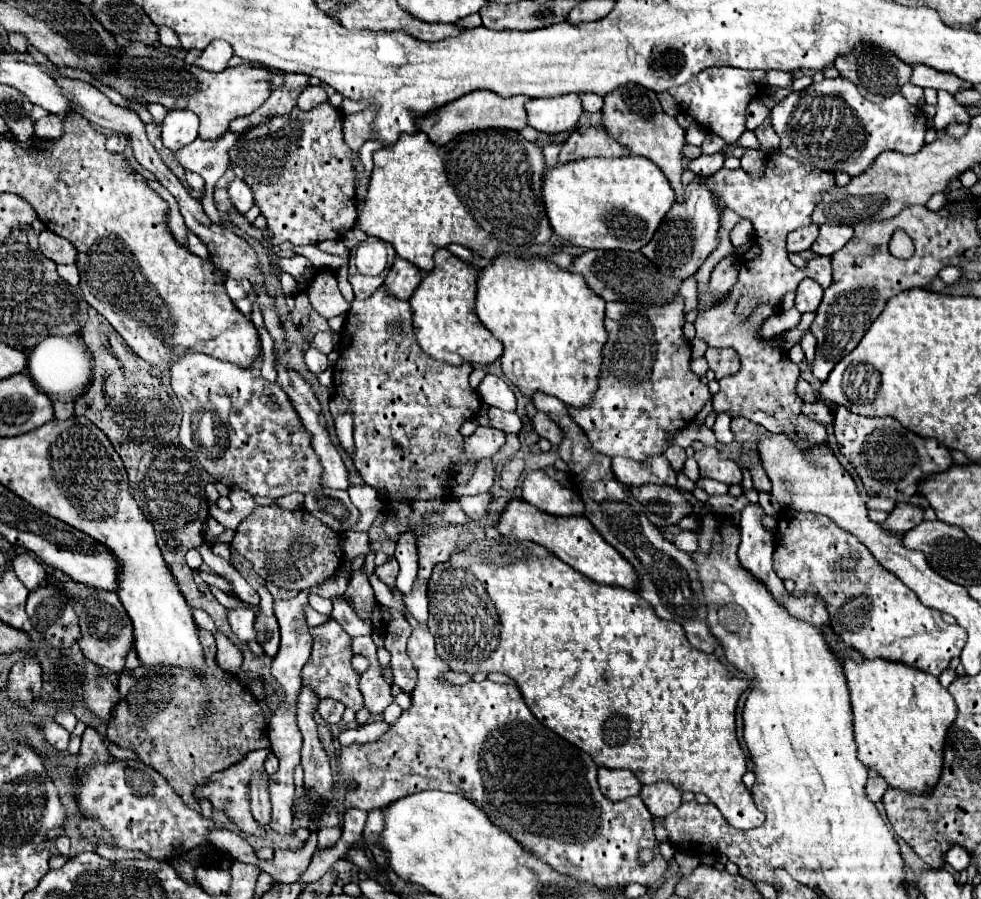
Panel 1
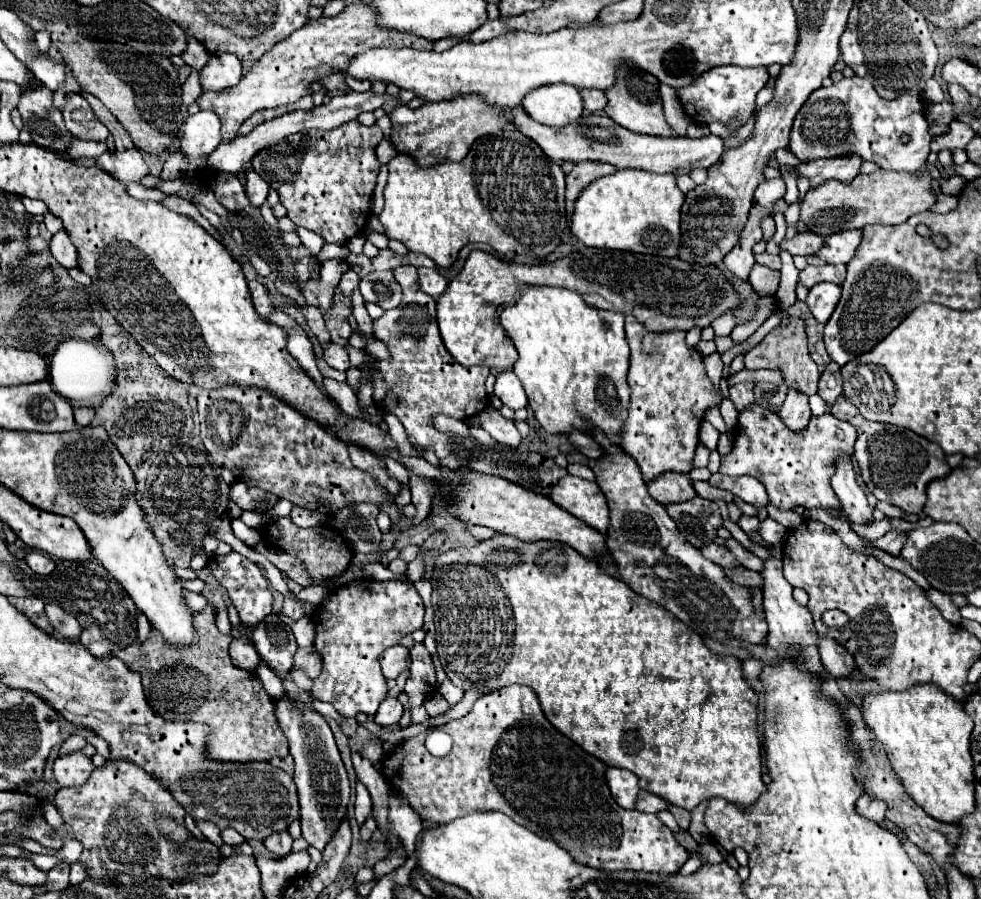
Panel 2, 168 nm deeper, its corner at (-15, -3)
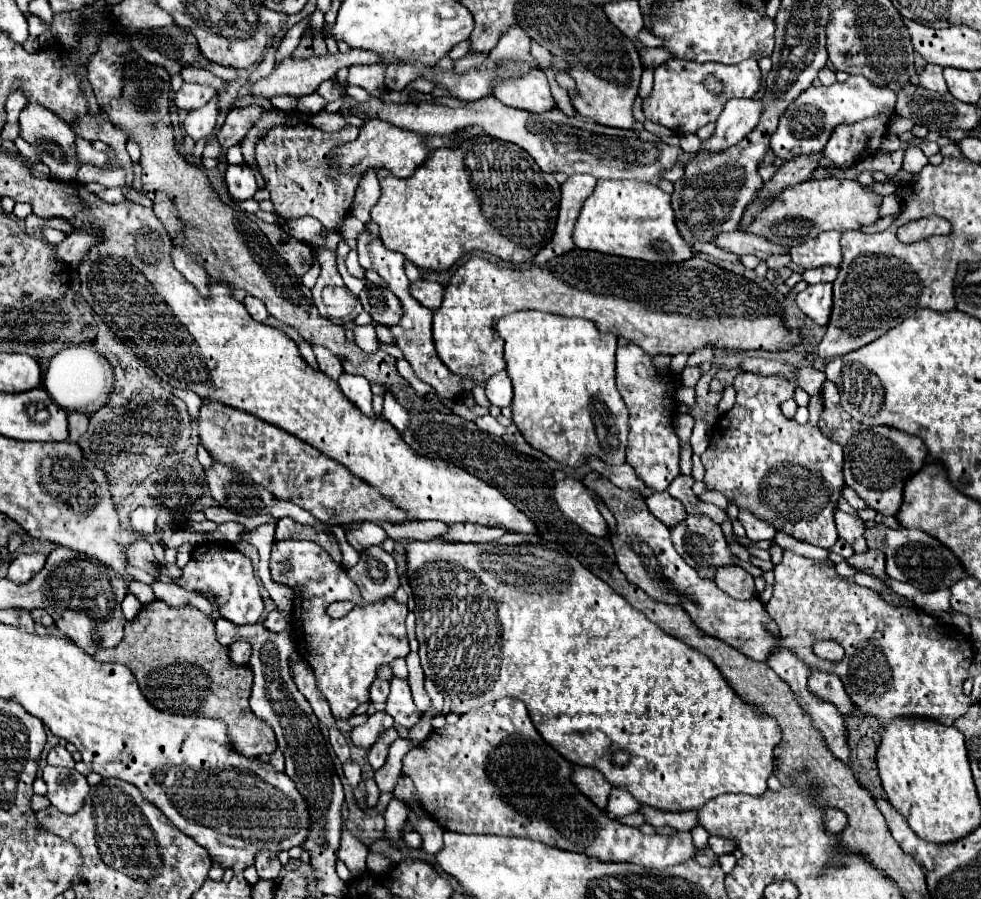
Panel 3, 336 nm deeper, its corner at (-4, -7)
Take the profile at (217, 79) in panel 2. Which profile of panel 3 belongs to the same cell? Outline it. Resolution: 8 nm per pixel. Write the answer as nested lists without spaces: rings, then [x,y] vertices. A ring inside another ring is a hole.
[[[184,83],[182,89],[174,97],[174,105],[182,111],[194,111],[194,109],[200,109],[202,105],[206,105],[214,95],[216,95],[216,91],[208,85]]]

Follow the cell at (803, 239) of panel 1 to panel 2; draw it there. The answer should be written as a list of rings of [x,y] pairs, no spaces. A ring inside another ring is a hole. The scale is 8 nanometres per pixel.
[[[799,233],[795,235],[793,239],[783,239],[781,241],[781,249],[789,251],[791,255],[803,255],[803,257],[809,257],[809,255],[815,255],[823,245],[823,237],[817,235],[817,233]]]

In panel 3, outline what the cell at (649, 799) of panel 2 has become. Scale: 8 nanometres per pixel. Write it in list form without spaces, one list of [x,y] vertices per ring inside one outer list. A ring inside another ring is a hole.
[[[614,787],[612,793],[610,793],[610,799],[608,799],[608,815],[612,817],[624,817],[624,815],[630,815],[630,813],[636,813],[638,811],[638,801],[624,789],[618,789]]]

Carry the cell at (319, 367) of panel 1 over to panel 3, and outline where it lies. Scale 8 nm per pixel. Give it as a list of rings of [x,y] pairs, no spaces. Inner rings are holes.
[[[316,345],[316,347],[314,347],[314,353],[316,353],[318,367],[320,367],[322,373],[326,373],[326,375],[332,377],[332,379],[338,379],[338,377],[344,373],[340,359],[338,359],[332,351],[328,351],[328,349],[322,347],[322,345]]]

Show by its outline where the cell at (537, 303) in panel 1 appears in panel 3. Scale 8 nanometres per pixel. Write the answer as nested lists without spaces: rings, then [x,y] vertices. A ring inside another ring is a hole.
[[[516,311],[502,317],[496,325],[498,335],[504,339],[504,359],[506,371],[514,385],[512,399],[512,421],[524,439],[538,451],[546,453],[550,459],[568,465],[580,467],[588,457],[596,455],[606,465],[626,463],[626,445],[628,445],[628,409],[616,389],[614,381],[614,355],[616,355],[616,337],[612,333],[602,335],[592,321],[558,317],[542,311]],[[552,417],[562,423],[564,431],[560,435],[544,431],[540,421]]]

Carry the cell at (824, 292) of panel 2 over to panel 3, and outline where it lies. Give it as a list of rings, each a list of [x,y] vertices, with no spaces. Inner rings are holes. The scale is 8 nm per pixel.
[[[832,283],[808,285],[796,295],[798,307],[818,325],[828,325],[832,313]]]

